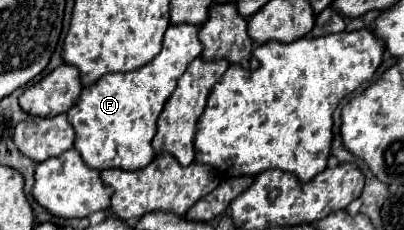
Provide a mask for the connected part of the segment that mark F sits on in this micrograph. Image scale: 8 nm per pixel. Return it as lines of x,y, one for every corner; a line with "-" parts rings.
171,24
155,60
129,74
105,74
93,86
83,88
79,104
67,112
67,120
75,128
75,148
87,166
97,170
139,170
155,158
151,140
157,132
157,118
181,74
203,50
197,32
199,28
193,24

